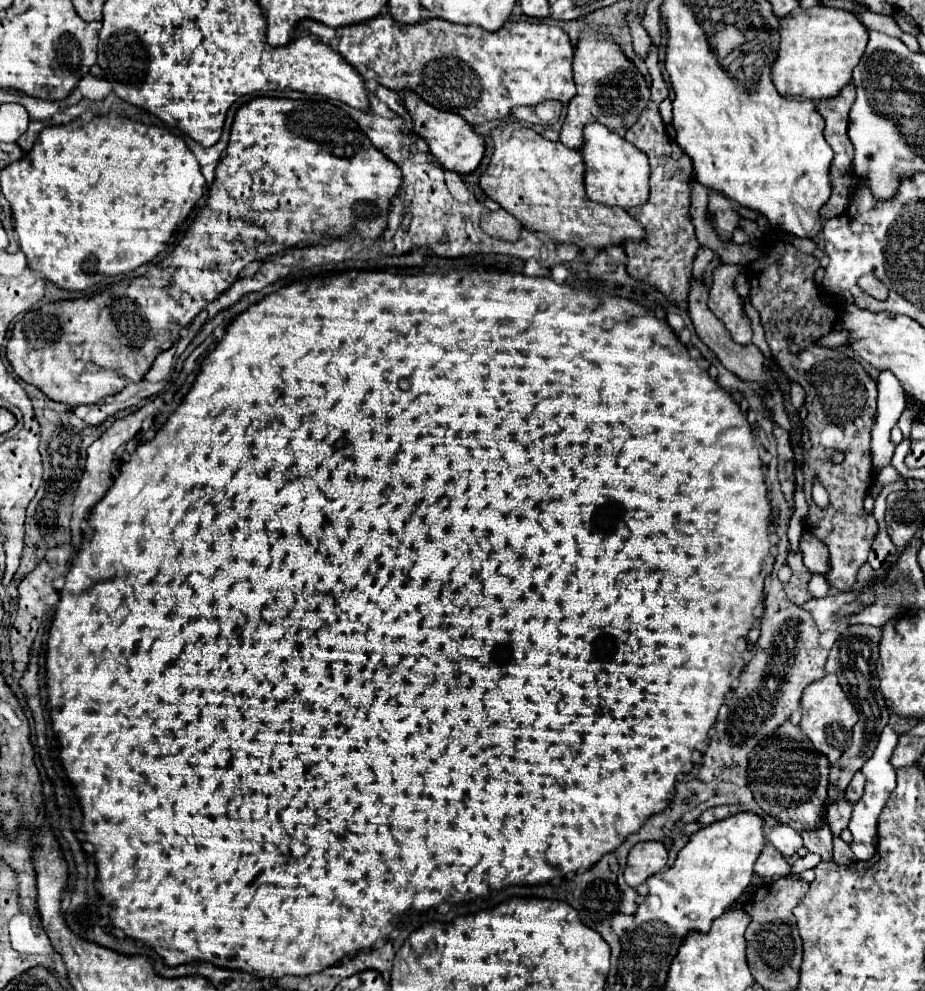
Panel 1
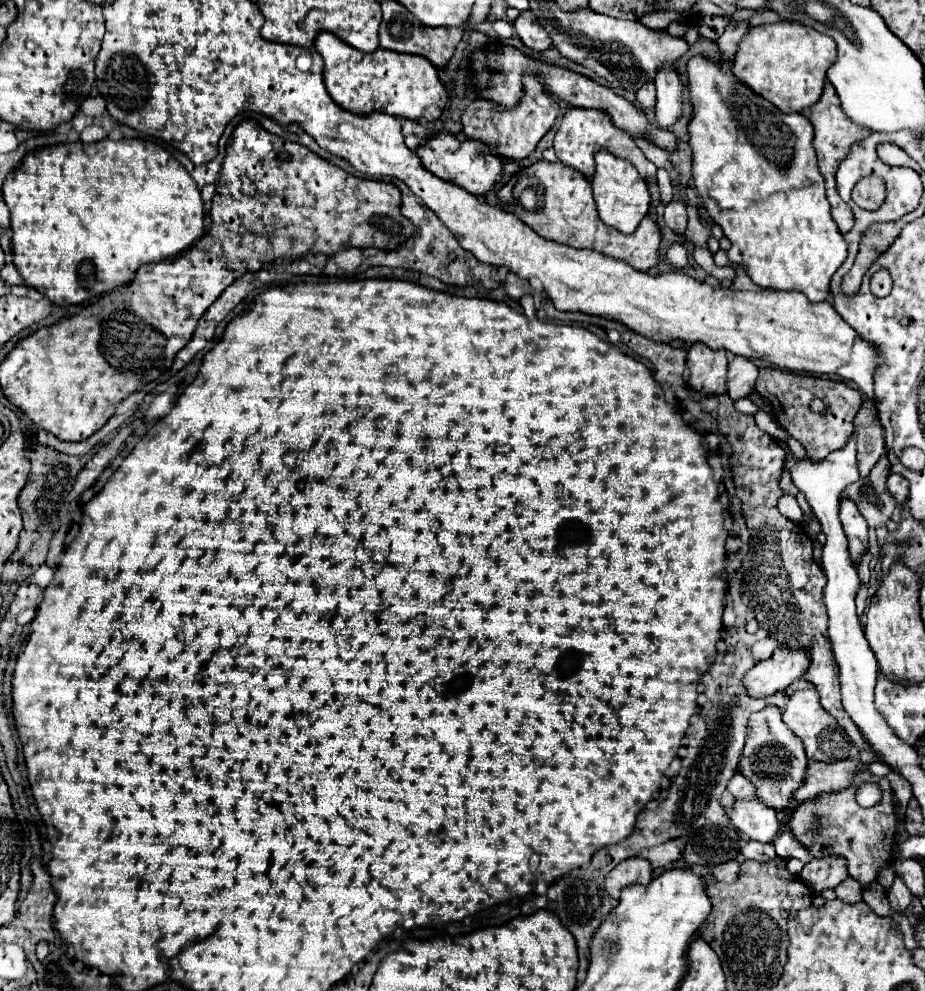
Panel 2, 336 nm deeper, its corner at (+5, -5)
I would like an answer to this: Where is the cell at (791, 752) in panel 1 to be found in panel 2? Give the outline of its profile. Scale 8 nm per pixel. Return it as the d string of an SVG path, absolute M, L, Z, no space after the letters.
M768 706L756 714L750 716L748 720L748 734L746 734L746 746L742 752L742 760L738 770L754 784L756 788L756 798L760 802L764 802L766 806L774 808L774 810L786 810L786 806L790 804L796 788L802 786L802 778L806 776L806 768L808 768L808 758L804 754L804 744L802 740L782 722L782 712L774 706Z

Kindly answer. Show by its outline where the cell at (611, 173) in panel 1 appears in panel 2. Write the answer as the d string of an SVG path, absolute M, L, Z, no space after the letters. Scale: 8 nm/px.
M600 150L594 158L596 158L596 172L590 178L590 182L594 188L594 202L602 222L624 234L634 232L640 220L646 216L652 202L648 182L642 180L642 176L638 176L638 170L630 162L616 158L608 150Z

